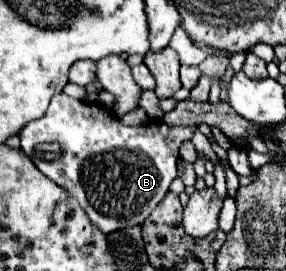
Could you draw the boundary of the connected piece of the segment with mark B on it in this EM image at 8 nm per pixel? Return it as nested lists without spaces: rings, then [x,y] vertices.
[[[58,93],[52,97],[44,117],[26,123],[18,135],[22,151],[30,157],[30,161],[48,179],[66,189],[102,233],[112,233],[118,229],[142,225],[150,211],[164,199],[170,183],[176,179],[178,149],[182,141],[192,139],[192,131],[194,127],[168,127],[162,121],[128,127],[100,103],[84,103],[80,99],[68,97],[66,93]]]

